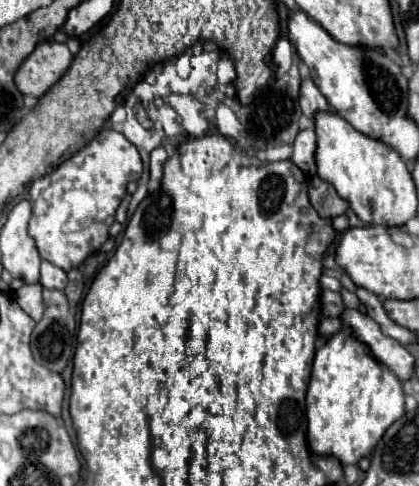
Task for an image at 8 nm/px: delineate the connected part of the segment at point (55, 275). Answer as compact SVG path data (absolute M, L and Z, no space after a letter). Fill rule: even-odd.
M43 260L41 262L41 286L49 290L63 290L67 284L67 274L59 266Z

